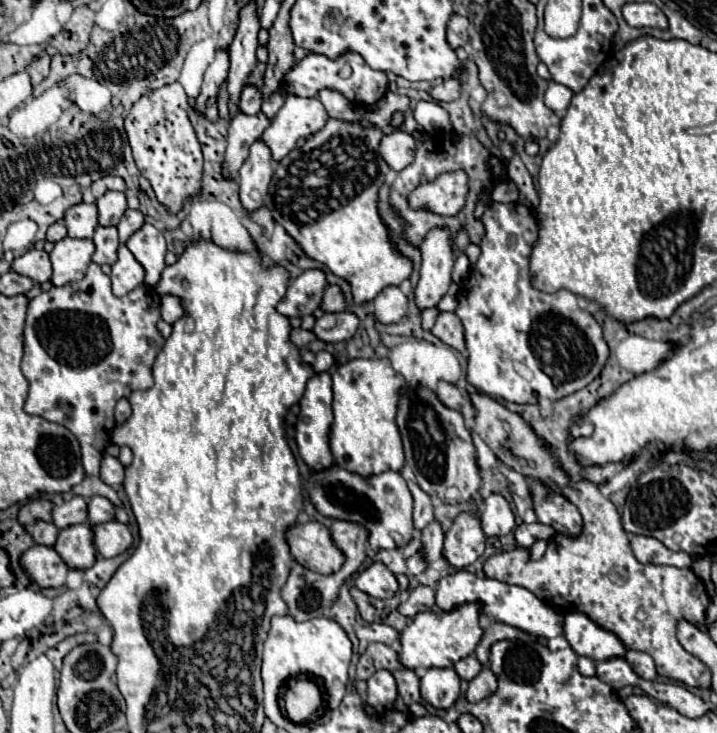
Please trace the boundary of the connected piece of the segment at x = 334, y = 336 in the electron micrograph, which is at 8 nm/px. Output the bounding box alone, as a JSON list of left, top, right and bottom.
[313,312,359,344]

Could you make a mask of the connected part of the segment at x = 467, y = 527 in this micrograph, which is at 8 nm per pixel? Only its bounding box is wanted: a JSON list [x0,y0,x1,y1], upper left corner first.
[443,514,485,570]

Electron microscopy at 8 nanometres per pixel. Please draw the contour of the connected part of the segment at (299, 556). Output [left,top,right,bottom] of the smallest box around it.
[287,520,343,574]

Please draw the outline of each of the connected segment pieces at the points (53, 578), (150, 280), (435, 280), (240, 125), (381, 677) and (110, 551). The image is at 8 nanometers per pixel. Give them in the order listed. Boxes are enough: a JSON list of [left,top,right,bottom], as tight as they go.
[[21,546,67,588],[127,224,167,286],[415,228,455,310],[223,112,271,180],[367,670,397,712],[93,520,133,558]]

